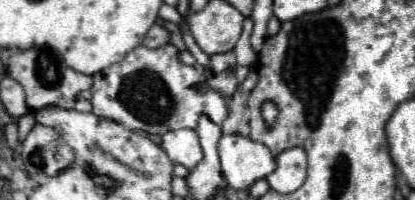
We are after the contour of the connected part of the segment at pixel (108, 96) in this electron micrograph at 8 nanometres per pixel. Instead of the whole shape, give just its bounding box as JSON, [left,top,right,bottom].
[90,43,228,135]

